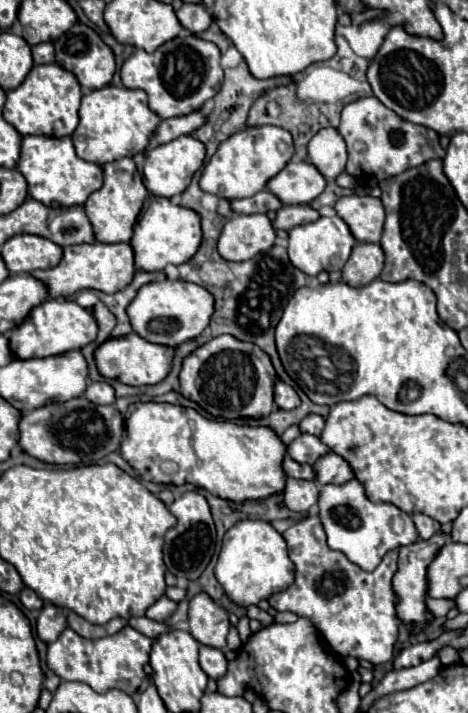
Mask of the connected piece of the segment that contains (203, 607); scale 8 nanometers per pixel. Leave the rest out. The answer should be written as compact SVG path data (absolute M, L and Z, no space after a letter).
M201 592L189 602L189 632L201 644L213 648L225 648L229 632L229 614L209 594Z

